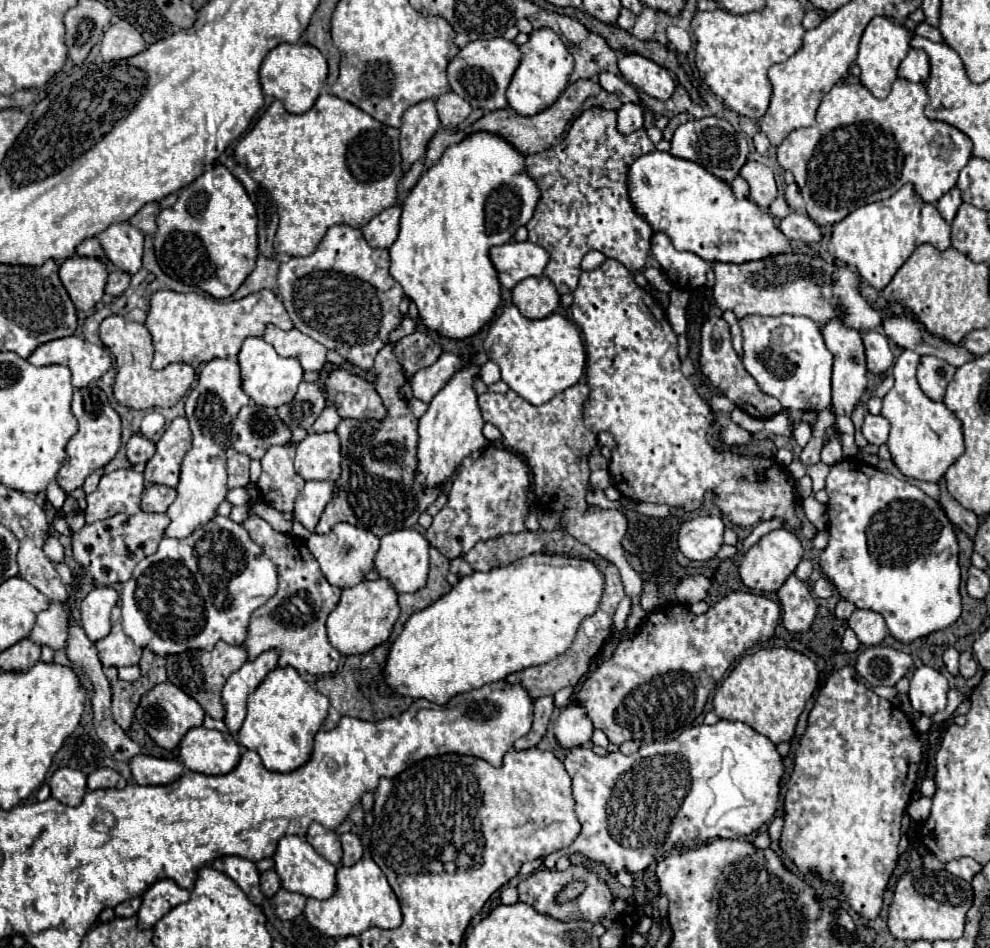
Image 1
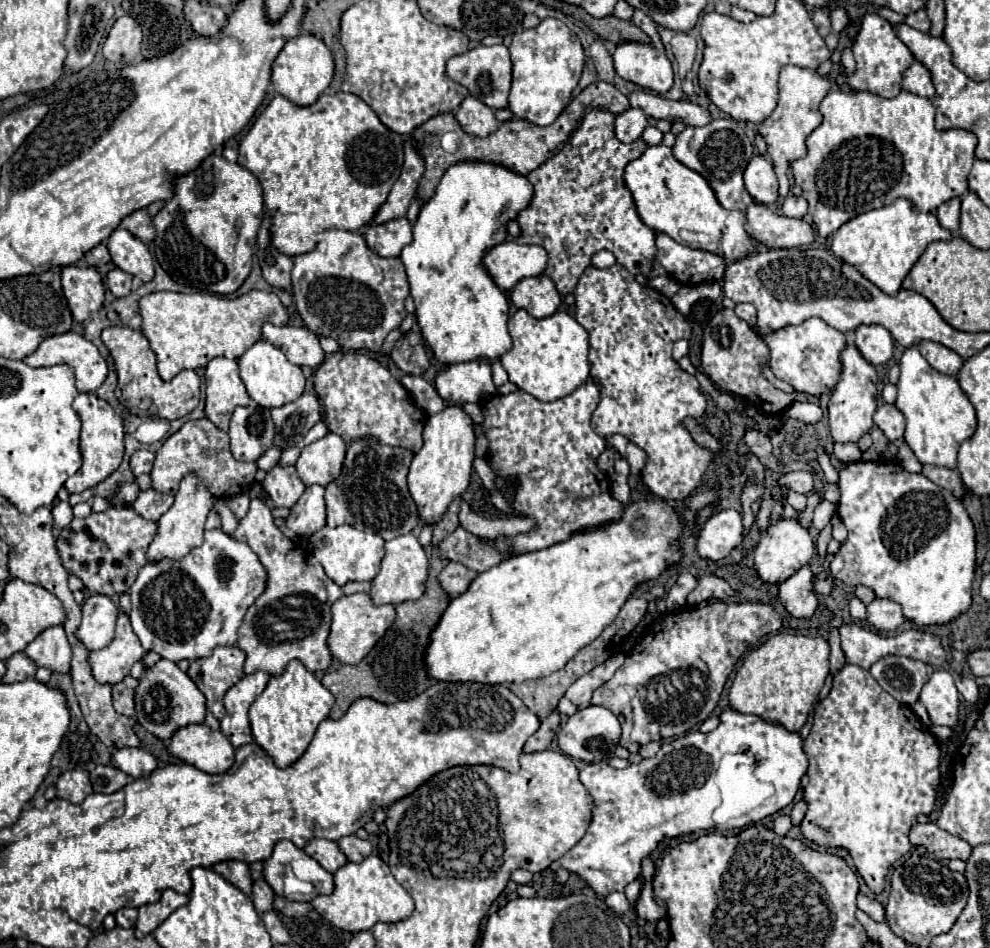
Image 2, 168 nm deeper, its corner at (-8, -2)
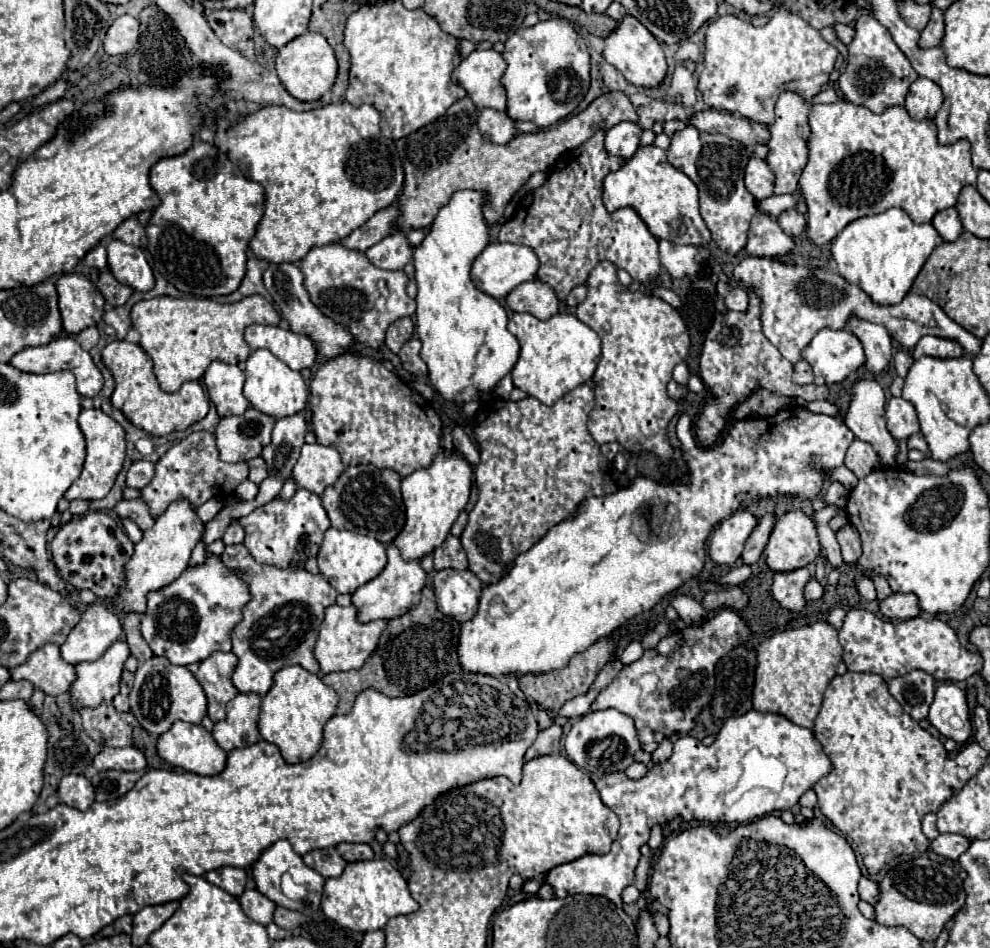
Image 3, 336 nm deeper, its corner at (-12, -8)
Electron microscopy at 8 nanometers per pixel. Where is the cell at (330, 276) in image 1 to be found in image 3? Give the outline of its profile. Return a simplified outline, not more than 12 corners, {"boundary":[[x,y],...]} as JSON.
{"boundary":[[339,242],[301,272],[311,302],[379,350],[415,314],[403,270],[381,270]]}

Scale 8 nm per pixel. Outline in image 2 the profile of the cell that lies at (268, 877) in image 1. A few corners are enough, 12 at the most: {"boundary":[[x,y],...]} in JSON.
{"boundary":[[263,878],[253,882],[251,902],[257,912],[273,906],[273,894]]}

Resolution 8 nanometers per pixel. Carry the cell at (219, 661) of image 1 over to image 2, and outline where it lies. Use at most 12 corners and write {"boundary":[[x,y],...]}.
{"boundary":[[219,646],[187,674],[221,720],[223,696],[243,678],[245,654]]}

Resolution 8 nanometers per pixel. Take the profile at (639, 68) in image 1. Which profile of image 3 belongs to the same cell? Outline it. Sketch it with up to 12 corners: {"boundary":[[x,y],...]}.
{"boundary":[[633,16],[605,40],[603,56],[629,84],[659,88],[667,62]]}

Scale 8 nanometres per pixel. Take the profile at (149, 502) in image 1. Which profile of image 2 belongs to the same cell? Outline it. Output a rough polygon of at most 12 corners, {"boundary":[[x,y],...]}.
{"boundary":[[139,492],[133,508],[145,520],[159,520],[173,496]]}

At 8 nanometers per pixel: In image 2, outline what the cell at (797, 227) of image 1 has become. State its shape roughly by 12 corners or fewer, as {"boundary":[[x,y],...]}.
{"boundary":[[751,204],[745,232],[767,248],[815,240],[807,220]]}

